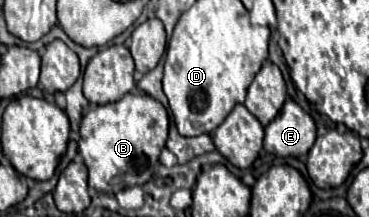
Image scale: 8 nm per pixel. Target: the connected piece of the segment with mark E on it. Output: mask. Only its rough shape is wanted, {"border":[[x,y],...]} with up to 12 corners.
{"border":[[292,99],[264,129],[264,149],[308,155],[314,119]]}

